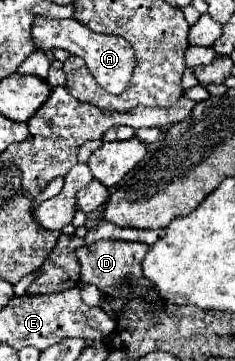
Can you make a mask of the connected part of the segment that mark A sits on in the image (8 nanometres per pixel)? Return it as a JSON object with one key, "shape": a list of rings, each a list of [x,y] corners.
{"shape":[[[36,16],[34,18],[32,38],[36,42],[34,46],[44,50],[44,52],[54,50],[54,48],[62,48],[62,50],[68,50],[74,56],[82,56],[88,70],[90,70],[90,74],[110,94],[120,94],[122,90],[126,90],[126,86],[132,78],[134,50],[132,50],[130,42],[126,42],[124,38],[110,36],[110,34],[96,34],[90,28],[82,26],[82,22],[78,22],[74,18],[56,20],[56,18],[48,18],[48,16]]]}

